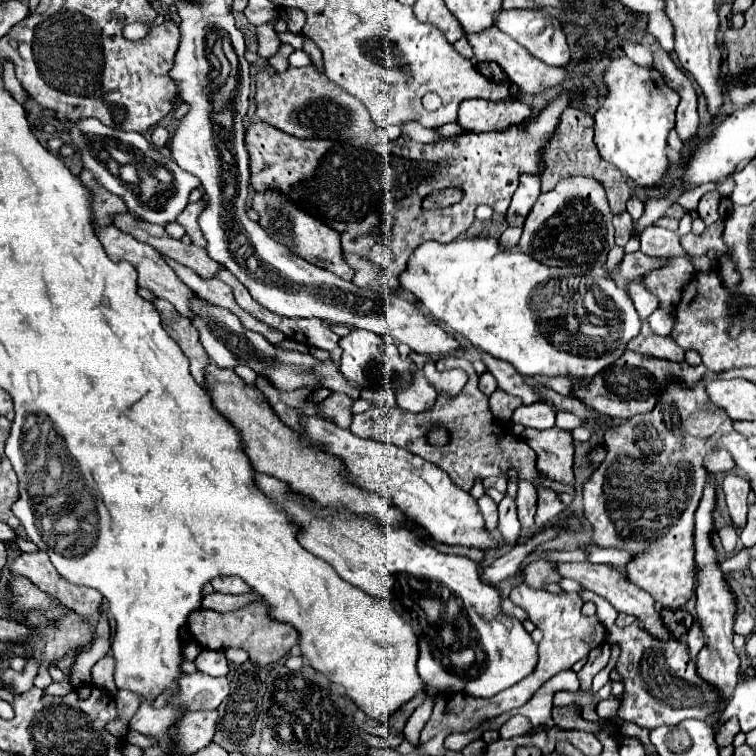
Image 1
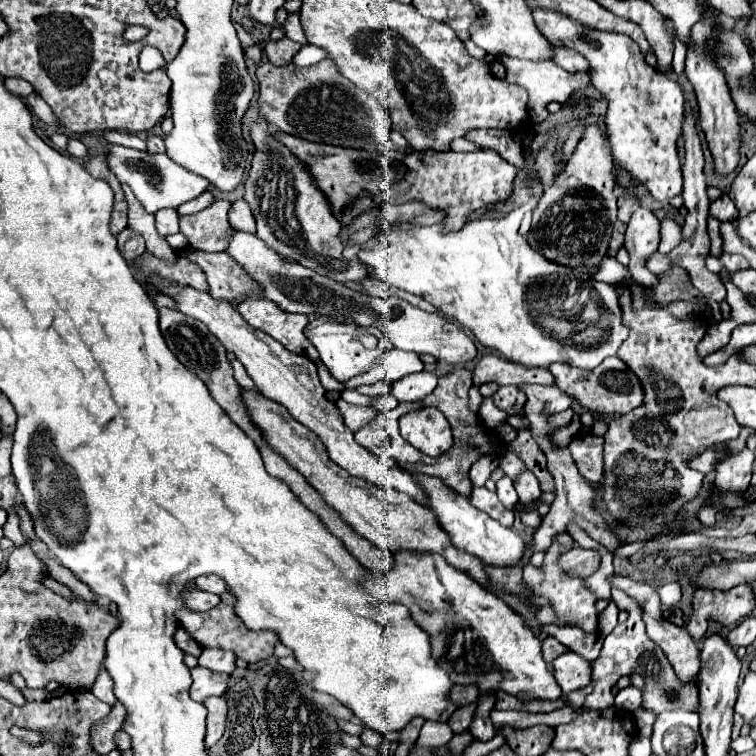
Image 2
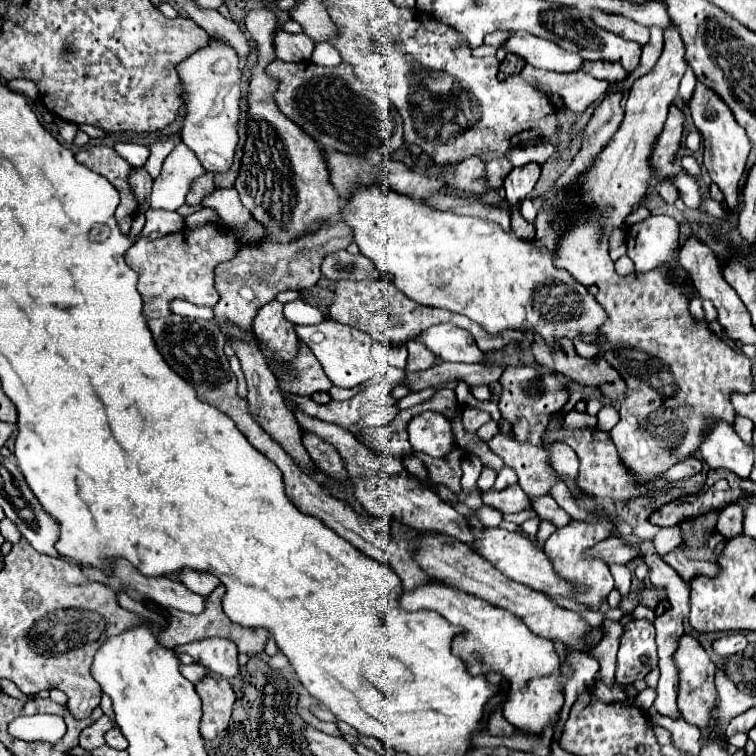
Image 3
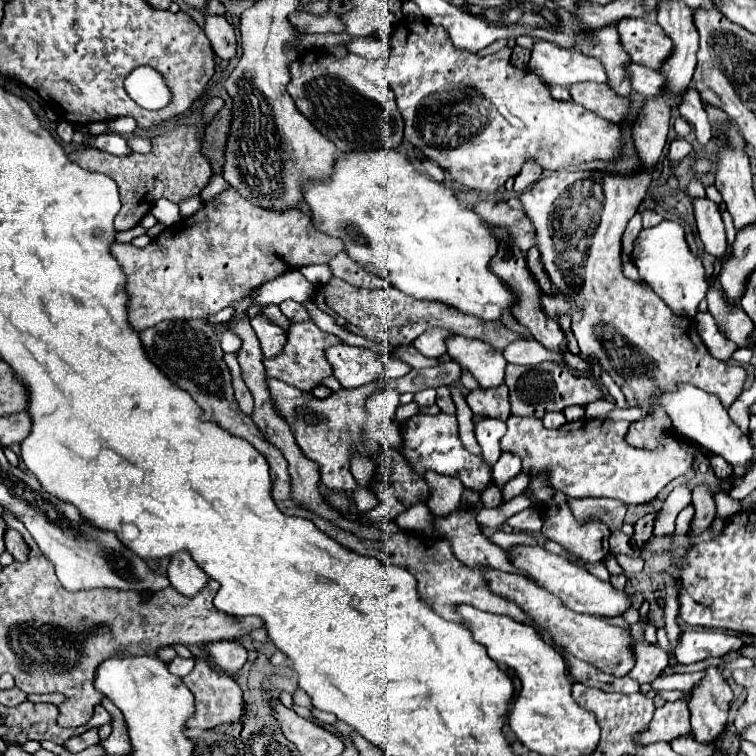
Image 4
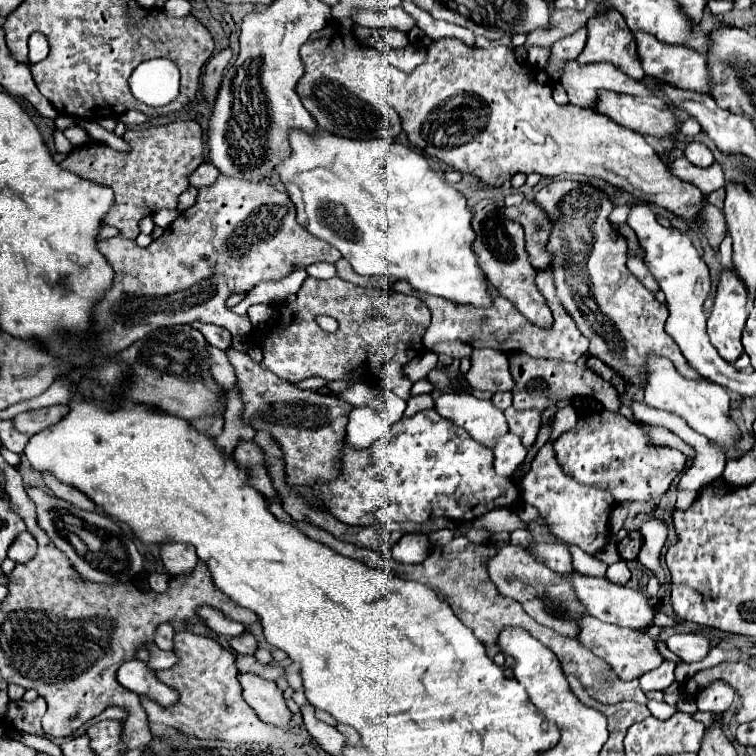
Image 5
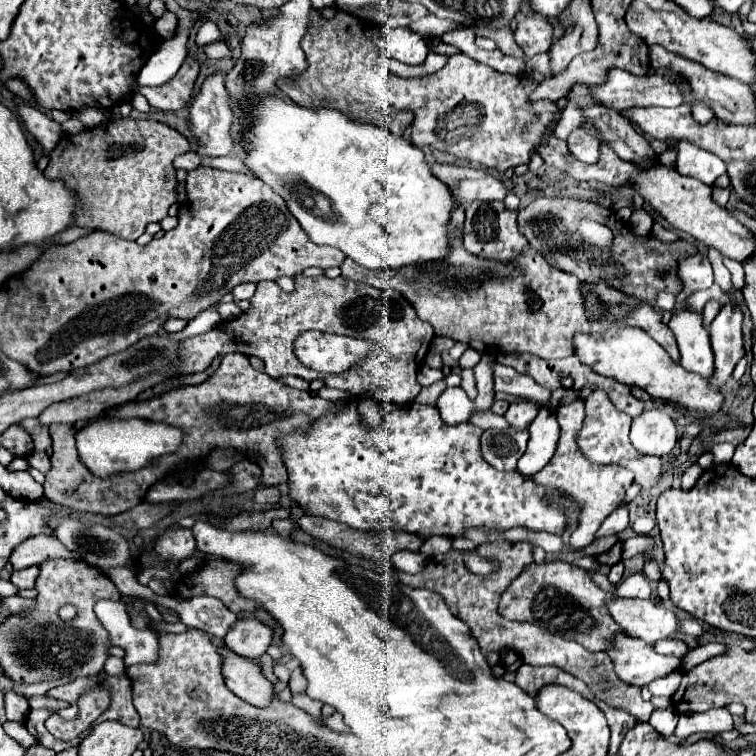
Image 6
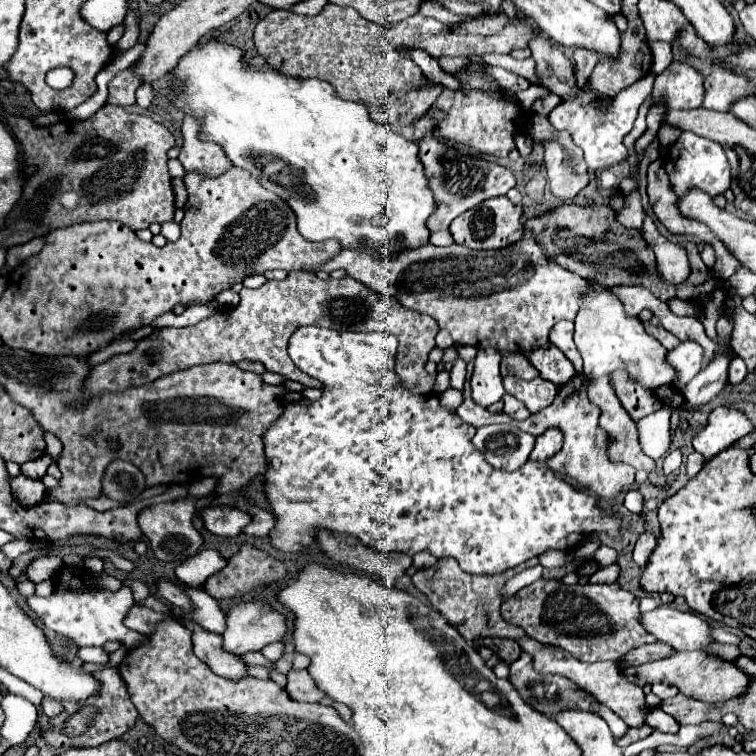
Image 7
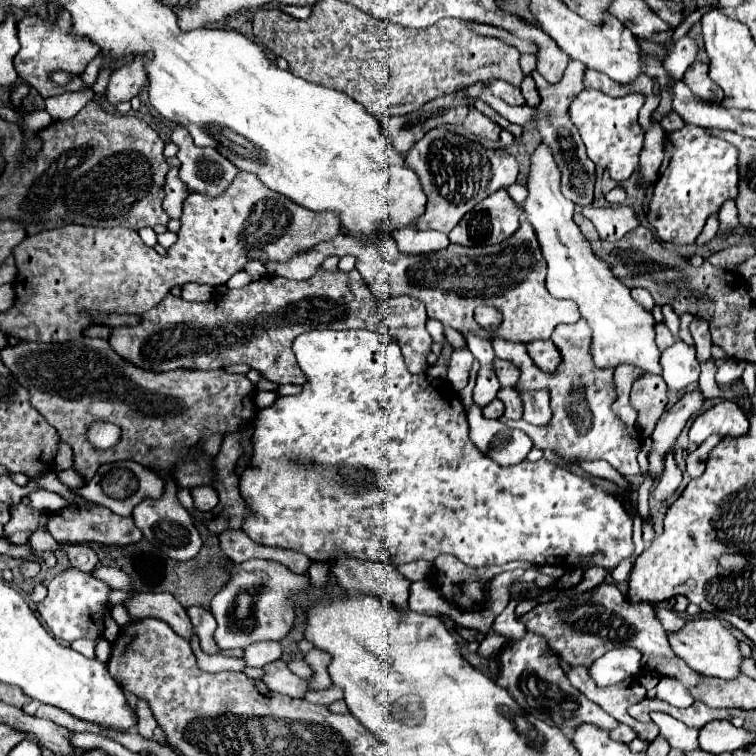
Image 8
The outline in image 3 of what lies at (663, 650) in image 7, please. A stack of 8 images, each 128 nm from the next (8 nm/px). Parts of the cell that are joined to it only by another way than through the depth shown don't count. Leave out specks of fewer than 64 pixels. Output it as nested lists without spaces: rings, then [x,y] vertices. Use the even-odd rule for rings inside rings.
[[[734,632],[734,634],[726,634],[718,640],[712,642],[712,650],[718,656],[730,656],[730,654],[738,654],[748,646],[748,640],[742,632]]]

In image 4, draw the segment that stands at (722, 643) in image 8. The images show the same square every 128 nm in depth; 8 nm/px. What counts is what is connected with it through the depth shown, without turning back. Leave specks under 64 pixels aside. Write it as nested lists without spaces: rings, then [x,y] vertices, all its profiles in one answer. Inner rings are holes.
[[[518,546],[518,548],[510,550],[510,556],[512,556],[514,566],[526,570],[528,576],[538,586],[546,588],[552,594],[558,594],[558,598],[562,598],[562,602],[566,602],[566,606],[570,606],[572,610],[578,610],[578,612],[584,612],[584,614],[594,614],[594,616],[614,618],[614,616],[622,616],[632,606],[630,596],[626,592],[616,590],[610,582],[604,582],[604,580],[592,576],[590,572],[586,572],[584,568],[568,562],[566,558],[550,554],[542,546],[536,546],[536,548]]]

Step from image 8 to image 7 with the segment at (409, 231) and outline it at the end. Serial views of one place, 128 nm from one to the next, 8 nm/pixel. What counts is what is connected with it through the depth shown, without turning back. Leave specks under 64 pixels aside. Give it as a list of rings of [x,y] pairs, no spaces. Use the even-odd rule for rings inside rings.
[[[440,230],[440,232],[430,234],[430,244],[434,244],[434,246],[450,246],[450,244],[454,244],[454,240],[452,240],[452,234],[448,230]]]

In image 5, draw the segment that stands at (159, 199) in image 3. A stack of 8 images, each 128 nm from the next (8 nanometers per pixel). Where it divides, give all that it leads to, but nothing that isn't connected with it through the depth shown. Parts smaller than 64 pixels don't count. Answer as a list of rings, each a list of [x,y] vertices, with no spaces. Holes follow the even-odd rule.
[[[160,210],[158,214],[154,214],[154,222],[160,228],[166,228],[170,222],[174,222],[174,218],[178,216],[178,210]]]

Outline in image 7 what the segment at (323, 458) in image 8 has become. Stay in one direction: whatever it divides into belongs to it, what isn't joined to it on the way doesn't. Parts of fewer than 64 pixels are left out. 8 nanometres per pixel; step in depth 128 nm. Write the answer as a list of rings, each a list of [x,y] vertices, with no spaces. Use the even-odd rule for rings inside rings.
[[[306,326],[294,332],[290,338],[288,354],[292,362],[312,378],[322,382],[322,398],[312,402],[310,406],[302,404],[290,404],[286,410],[274,420],[274,426],[270,426],[264,434],[264,452],[266,452],[266,480],[264,480],[264,494],[266,500],[274,512],[276,524],[270,530],[270,544],[272,548],[280,552],[304,552],[312,542],[316,542],[316,532],[318,530],[330,530],[330,532],[340,532],[340,534],[350,534],[358,538],[364,546],[388,554],[388,552],[404,552],[414,556],[416,552],[428,550],[436,558],[452,556],[458,560],[462,570],[470,574],[500,574],[508,568],[514,568],[534,556],[544,554],[546,550],[562,550],[570,552],[572,548],[578,548],[586,538],[592,534],[602,534],[606,532],[612,538],[620,538],[622,524],[616,514],[606,512],[604,508],[598,506],[594,496],[580,492],[572,484],[564,482],[560,476],[556,476],[546,462],[532,462],[528,460],[520,470],[514,474],[502,472],[492,468],[482,454],[478,454],[478,448],[470,442],[474,436],[474,426],[466,424],[456,412],[446,410],[440,404],[440,396],[434,392],[428,394],[418,394],[410,392],[402,386],[402,380],[394,372],[394,362],[396,362],[396,352],[398,352],[398,340],[392,334],[380,334],[380,332],[338,332],[338,330],[328,330],[328,328],[318,328],[318,326]]]

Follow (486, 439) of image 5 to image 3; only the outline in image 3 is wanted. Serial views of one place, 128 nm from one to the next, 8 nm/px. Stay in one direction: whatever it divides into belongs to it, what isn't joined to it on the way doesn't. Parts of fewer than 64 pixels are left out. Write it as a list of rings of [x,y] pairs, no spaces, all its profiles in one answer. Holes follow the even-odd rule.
[[[490,420],[490,422],[486,422],[484,426],[480,426],[476,434],[478,434],[480,438],[494,438],[498,432],[500,432],[500,422]],[[484,466],[476,484],[478,484],[480,490],[488,490],[488,488],[494,486],[494,480],[496,480],[496,470],[490,468],[490,466]]]

